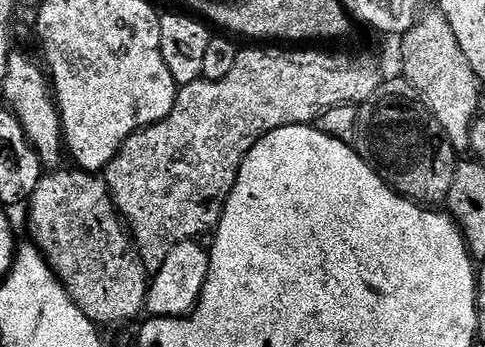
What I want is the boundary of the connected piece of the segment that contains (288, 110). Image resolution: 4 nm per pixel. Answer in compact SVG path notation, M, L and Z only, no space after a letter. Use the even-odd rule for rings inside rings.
M252 45L247 49L241 50L238 61L234 61L234 69L226 77L222 77L222 81L210 81L201 78L196 83L185 83L176 92L176 100L174 101L174 109L170 109L170 113L162 121L158 121L149 127L143 127L140 131L136 131L122 145L122 149L118 149L118 153L109 161L107 167L102 172L102 178L108 184L108 190L112 193L112 202L115 203L117 211L120 212L120 218L126 224L127 230L130 232L130 238L136 244L136 252L140 254L140 260L144 262L144 267L149 273L154 273L158 269L162 269L162 261L166 261L166 257L170 254L170 249L174 249L174 245L178 245L187 239L199 240L200 235L215 232L216 226L220 224L220 218L224 212L226 201L230 197L230 193L236 184L236 178L240 172L240 166L244 164L245 157L250 153L250 149L254 149L254 145L258 145L258 141L262 141L262 137L266 137L274 129L282 129L283 127L303 127L305 125L315 124L317 117L326 109L337 107L338 105L346 105L351 103L359 105L365 103L370 97L374 97L374 93L380 87L382 76L380 76L380 63L372 55L351 55L348 51L312 51L316 49L281 49L279 46L272 45L269 51L259 51L259 46Z

